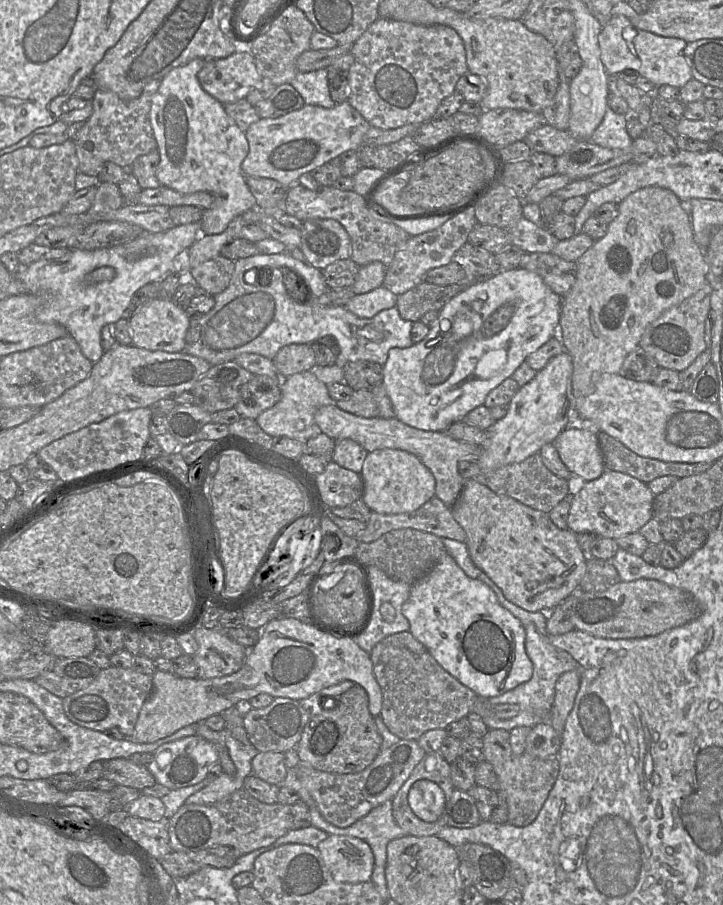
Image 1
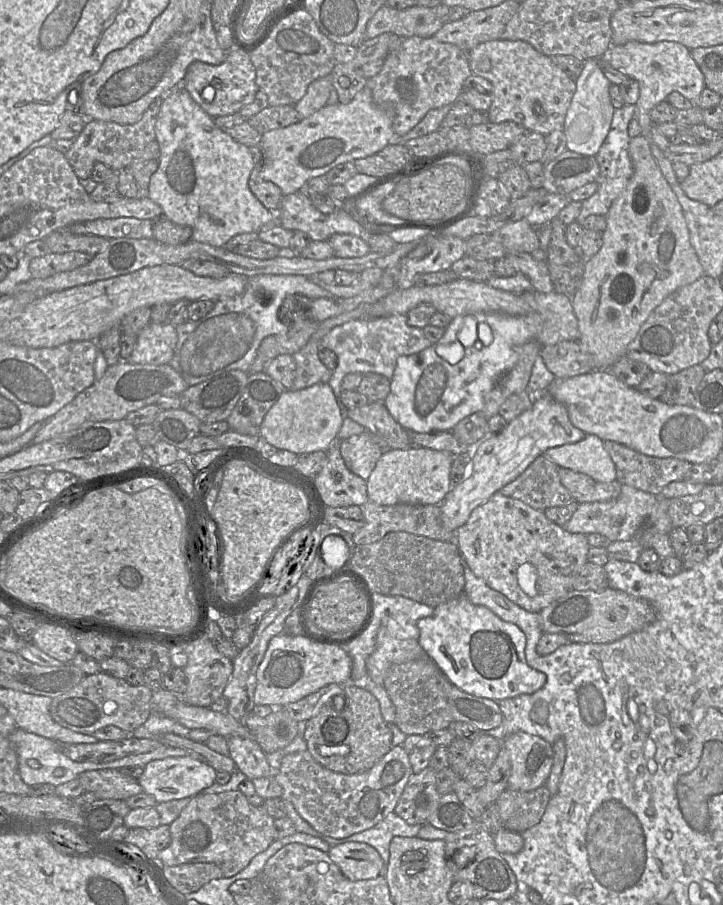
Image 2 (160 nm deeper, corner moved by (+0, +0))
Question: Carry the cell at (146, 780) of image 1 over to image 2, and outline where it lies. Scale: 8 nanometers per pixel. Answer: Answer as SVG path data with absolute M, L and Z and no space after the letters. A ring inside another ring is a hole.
M119 769L88 770L78 776L84 791L92 792L97 799L120 799L143 791L137 779L126 776Z

